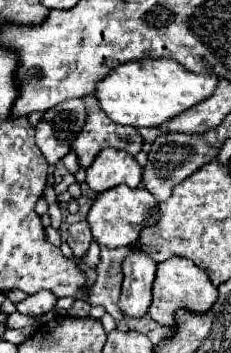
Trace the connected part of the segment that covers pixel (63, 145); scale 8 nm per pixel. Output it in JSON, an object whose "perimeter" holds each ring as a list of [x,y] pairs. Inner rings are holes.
{"perimeter":[[[81,98],[67,100],[43,114],[41,122],[35,126],[35,142],[49,166],[55,166],[71,150],[71,142],[75,142],[83,118],[85,106]]]}

